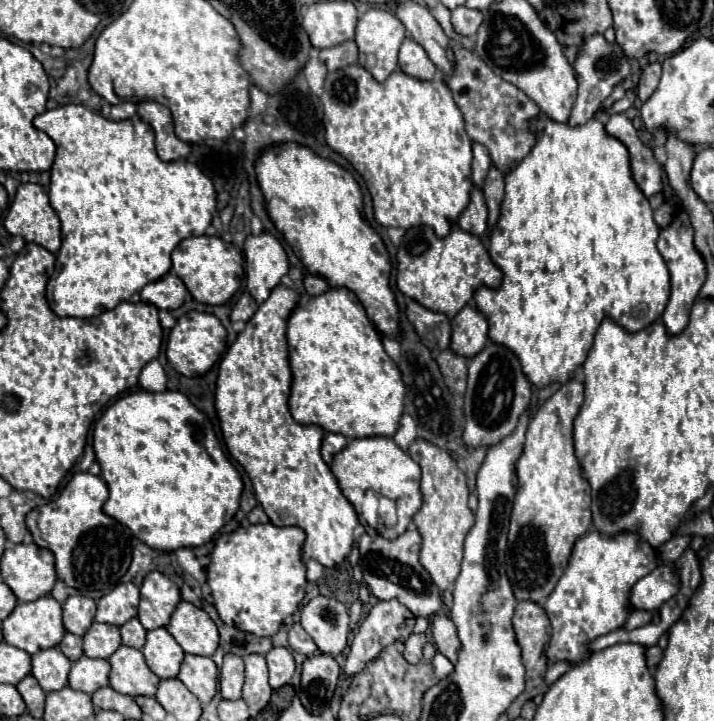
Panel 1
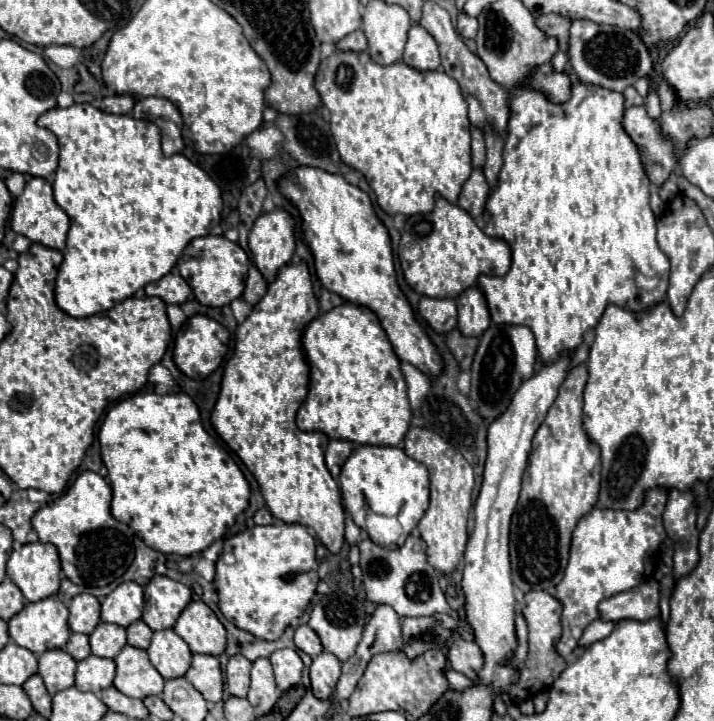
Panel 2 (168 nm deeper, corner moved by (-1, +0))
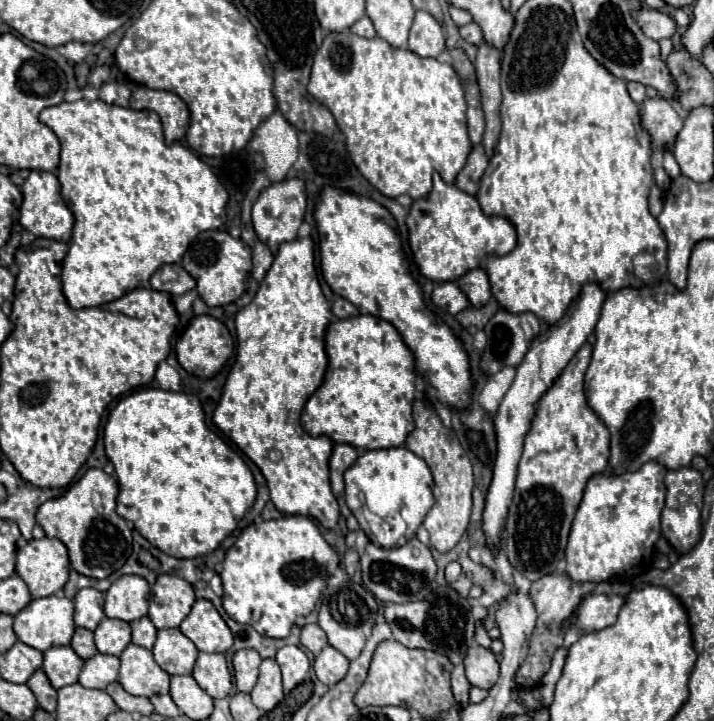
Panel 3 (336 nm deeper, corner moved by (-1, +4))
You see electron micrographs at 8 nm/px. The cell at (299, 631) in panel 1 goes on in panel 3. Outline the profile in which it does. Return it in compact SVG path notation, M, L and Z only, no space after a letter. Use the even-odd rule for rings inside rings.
M307 624L301 628L301 644L313 654L319 654L329 642L327 642L327 634L321 630L319 624Z

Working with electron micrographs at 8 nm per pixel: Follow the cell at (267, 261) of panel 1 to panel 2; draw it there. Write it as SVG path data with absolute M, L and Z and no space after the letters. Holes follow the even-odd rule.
M281 208L261 214L249 232L249 250L263 280L271 284L295 252L293 220Z

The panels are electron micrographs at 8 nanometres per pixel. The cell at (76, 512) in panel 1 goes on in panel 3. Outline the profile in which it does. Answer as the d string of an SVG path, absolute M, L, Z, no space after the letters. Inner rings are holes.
M91 468L65 496L51 498L37 510L37 524L43 526L49 538L57 538L67 546L71 566L83 576L107 578L119 570L131 554L131 526L115 512L117 494L117 480L99 468Z

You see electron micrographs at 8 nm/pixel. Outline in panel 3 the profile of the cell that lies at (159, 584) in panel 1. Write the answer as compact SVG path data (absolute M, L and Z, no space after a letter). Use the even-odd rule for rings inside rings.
M161 574L151 592L153 600L149 604L149 618L155 628L179 628L195 602L193 586L183 578Z

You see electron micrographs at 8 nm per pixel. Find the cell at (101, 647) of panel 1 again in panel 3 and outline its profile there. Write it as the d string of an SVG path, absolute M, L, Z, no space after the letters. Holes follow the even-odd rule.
M103 618L95 630L97 650L103 654L119 656L131 642L131 626L123 620Z

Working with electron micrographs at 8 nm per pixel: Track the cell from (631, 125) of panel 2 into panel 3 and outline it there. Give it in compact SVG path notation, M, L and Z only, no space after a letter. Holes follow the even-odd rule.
M647 98L639 108L641 124L649 132L653 144L657 144L661 150L671 146L683 126L683 120L675 108L663 98Z

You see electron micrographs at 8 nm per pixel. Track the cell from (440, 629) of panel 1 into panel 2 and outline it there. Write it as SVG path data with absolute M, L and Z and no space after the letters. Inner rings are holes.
M457 636L453 640L453 644L449 646L447 660L453 670L465 674L469 680L475 680L477 672L483 666L483 654L481 654L479 646L475 646L475 642L463 640L461 636Z

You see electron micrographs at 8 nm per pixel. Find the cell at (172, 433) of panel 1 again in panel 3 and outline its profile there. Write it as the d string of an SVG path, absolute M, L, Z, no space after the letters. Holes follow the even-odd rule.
M143 388L125 396L105 424L105 452L119 480L117 514L137 528L151 546L175 558L195 558L213 552L253 506L257 486L249 466L205 424L201 402L193 394Z

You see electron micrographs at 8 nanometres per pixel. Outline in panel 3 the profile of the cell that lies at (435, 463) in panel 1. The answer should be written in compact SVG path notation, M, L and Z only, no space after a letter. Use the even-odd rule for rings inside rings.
M417 398L413 402L413 418L415 418L415 430L407 436L405 446L427 462L435 480L435 486L433 486L435 506L425 516L423 526L431 534L431 546L435 546L439 552L447 552L461 540L469 524L473 503L473 466L465 450L461 448L459 440L455 438L453 430L447 428L441 422L441 418L427 406L425 398Z

